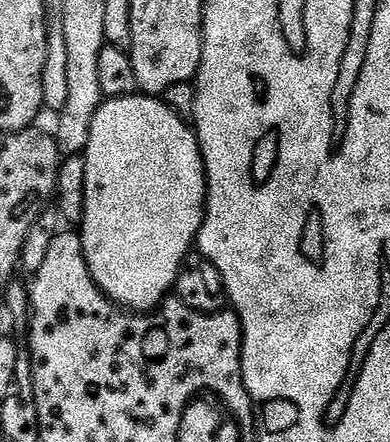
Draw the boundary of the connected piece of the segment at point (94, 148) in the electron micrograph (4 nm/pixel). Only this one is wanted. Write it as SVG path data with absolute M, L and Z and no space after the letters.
M156 96L110 97L102 100L95 119L91 119L91 135L87 139L83 156L85 159L85 214L79 222L79 232L87 267L95 283L114 305L134 313L154 312L157 306L174 292L179 271L185 265L185 258L194 252L195 242L205 218L205 164L197 142L197 134L187 124L186 118L180 117L175 110L165 104L164 100Z

